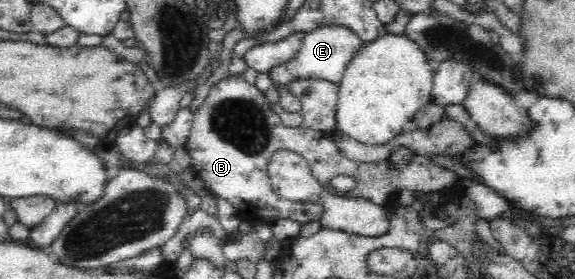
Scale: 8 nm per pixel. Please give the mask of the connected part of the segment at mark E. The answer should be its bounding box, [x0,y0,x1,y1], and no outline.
[268,23,362,85]

